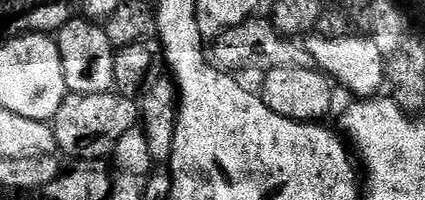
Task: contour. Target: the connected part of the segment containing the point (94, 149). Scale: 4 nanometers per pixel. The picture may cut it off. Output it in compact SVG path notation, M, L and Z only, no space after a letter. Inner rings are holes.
M107 91L93 95L69 94L58 109L54 126L56 129L56 146L72 161L85 159L107 160L115 152L118 141L125 133L141 122L141 108L137 100L127 99L125 95Z

